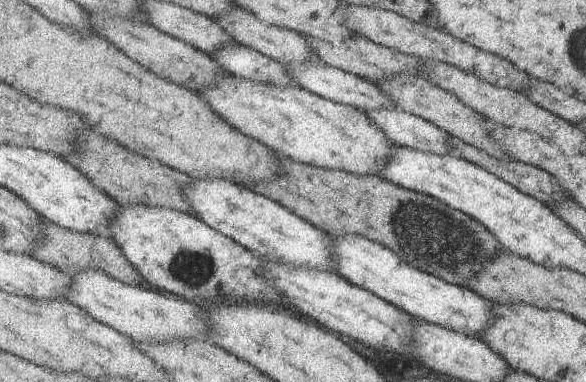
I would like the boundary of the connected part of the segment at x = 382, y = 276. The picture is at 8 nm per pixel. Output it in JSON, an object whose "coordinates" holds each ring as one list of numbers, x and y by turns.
{"coordinates":[[356,235,333,237,332,245,336,247,338,274,354,285,371,290,386,301,394,303,396,307,404,309,415,318,477,337,494,325,495,303,475,290,451,284,445,279,418,269,415,265,410,265,388,246]]}

